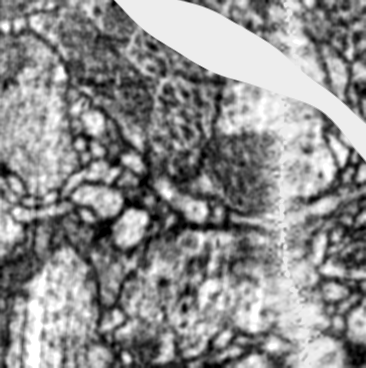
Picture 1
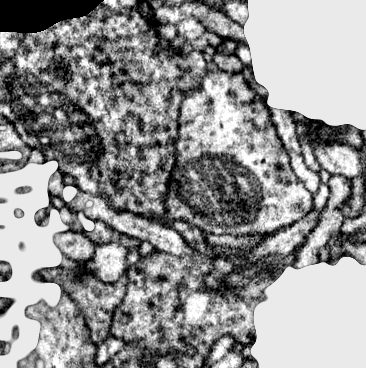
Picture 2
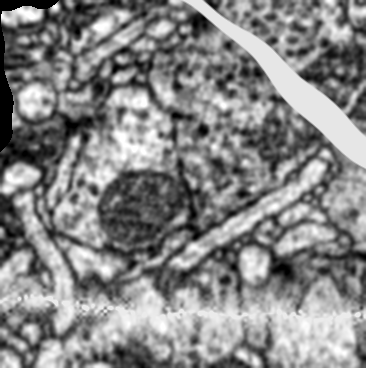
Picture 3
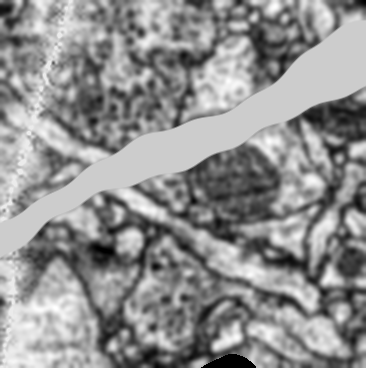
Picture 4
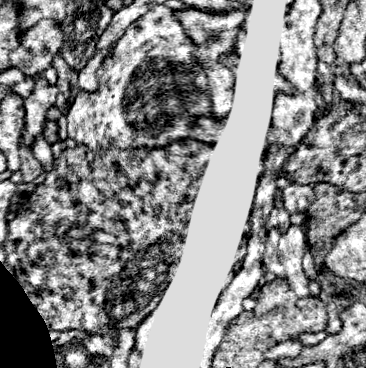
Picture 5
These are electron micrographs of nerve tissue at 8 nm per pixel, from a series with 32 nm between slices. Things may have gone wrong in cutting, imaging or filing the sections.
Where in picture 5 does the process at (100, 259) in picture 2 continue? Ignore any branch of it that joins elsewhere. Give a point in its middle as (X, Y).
(297, 197)

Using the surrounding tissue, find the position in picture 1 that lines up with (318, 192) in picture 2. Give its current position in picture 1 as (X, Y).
(345, 169)

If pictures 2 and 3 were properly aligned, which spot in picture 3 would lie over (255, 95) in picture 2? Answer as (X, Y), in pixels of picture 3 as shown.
(98, 112)

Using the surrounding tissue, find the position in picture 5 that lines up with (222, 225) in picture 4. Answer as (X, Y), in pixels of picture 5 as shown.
(220, 107)

